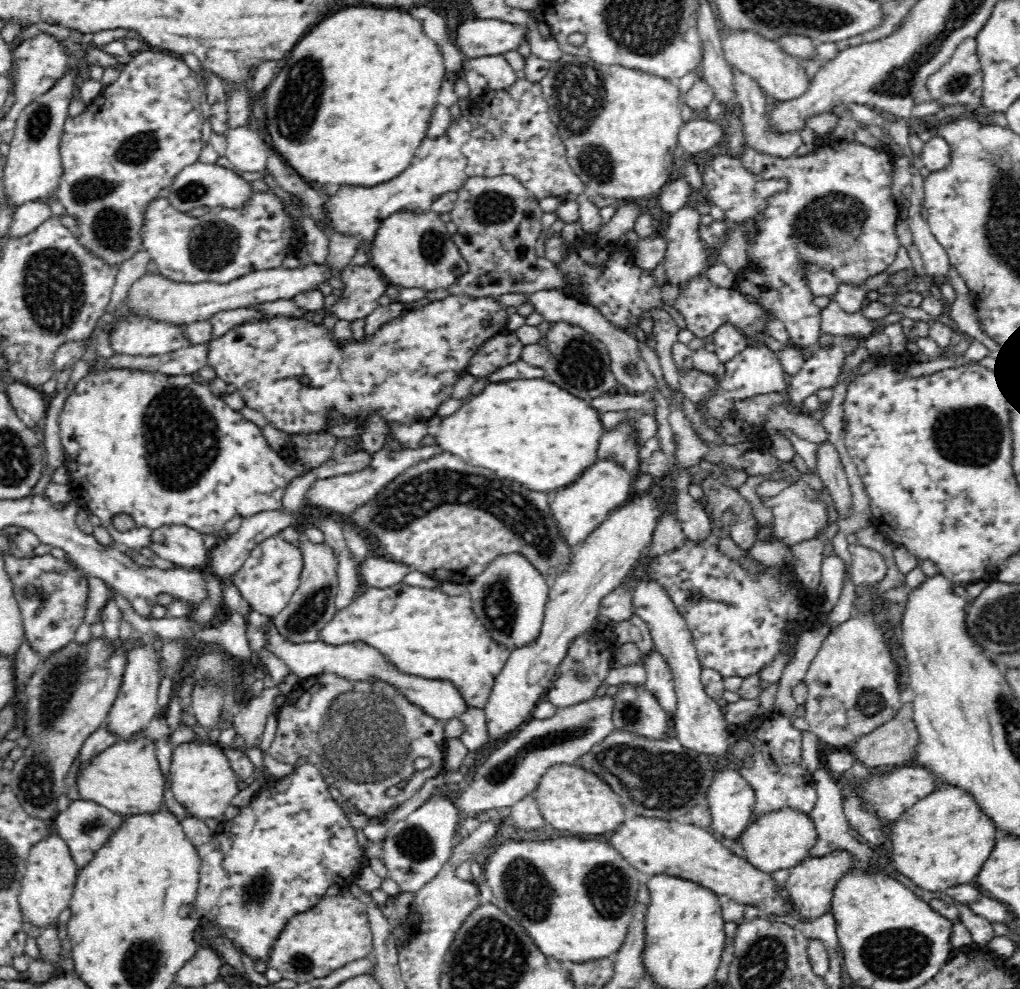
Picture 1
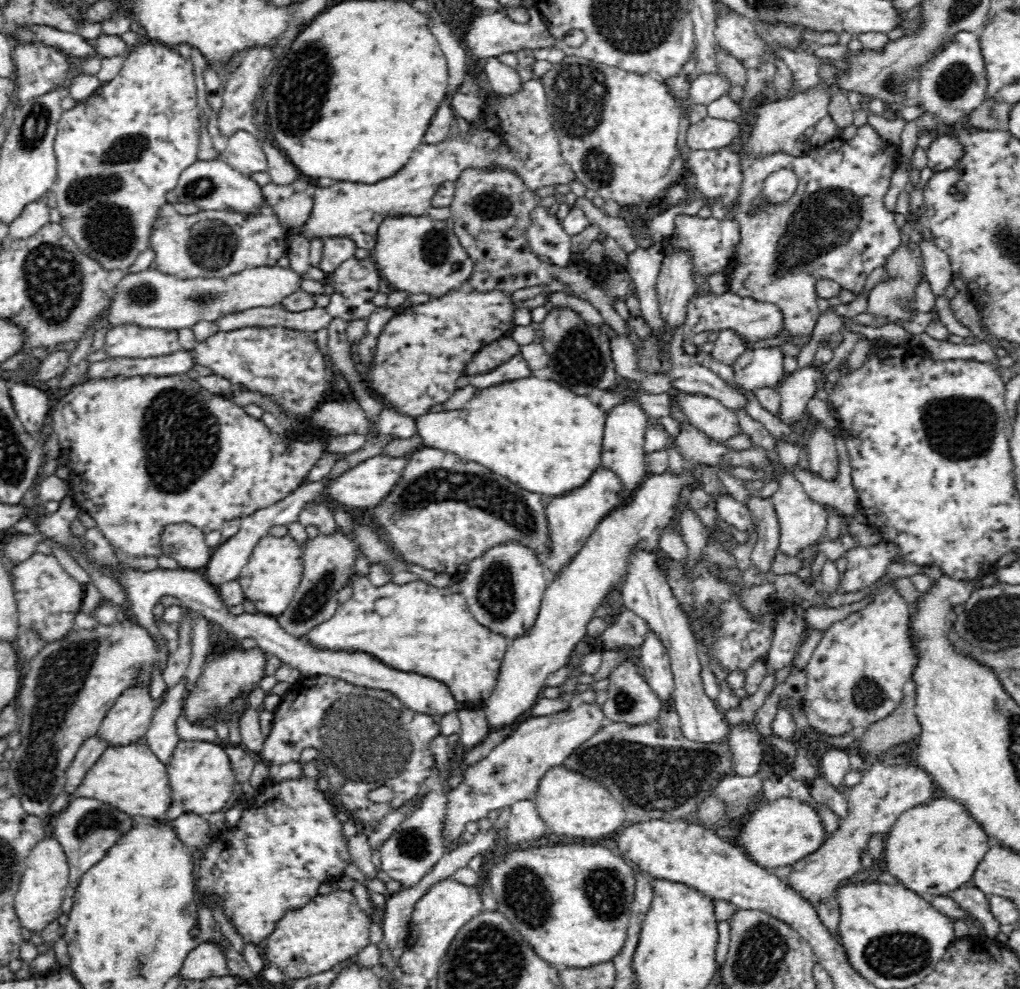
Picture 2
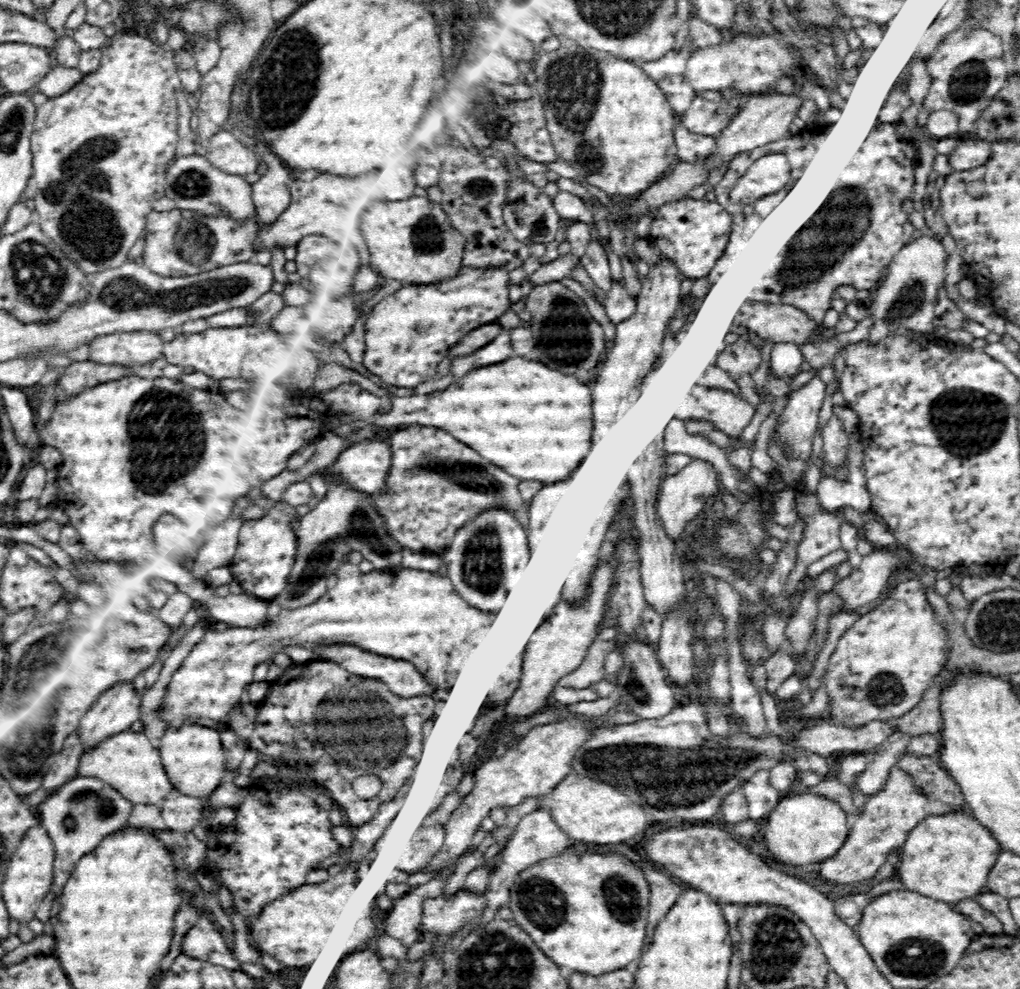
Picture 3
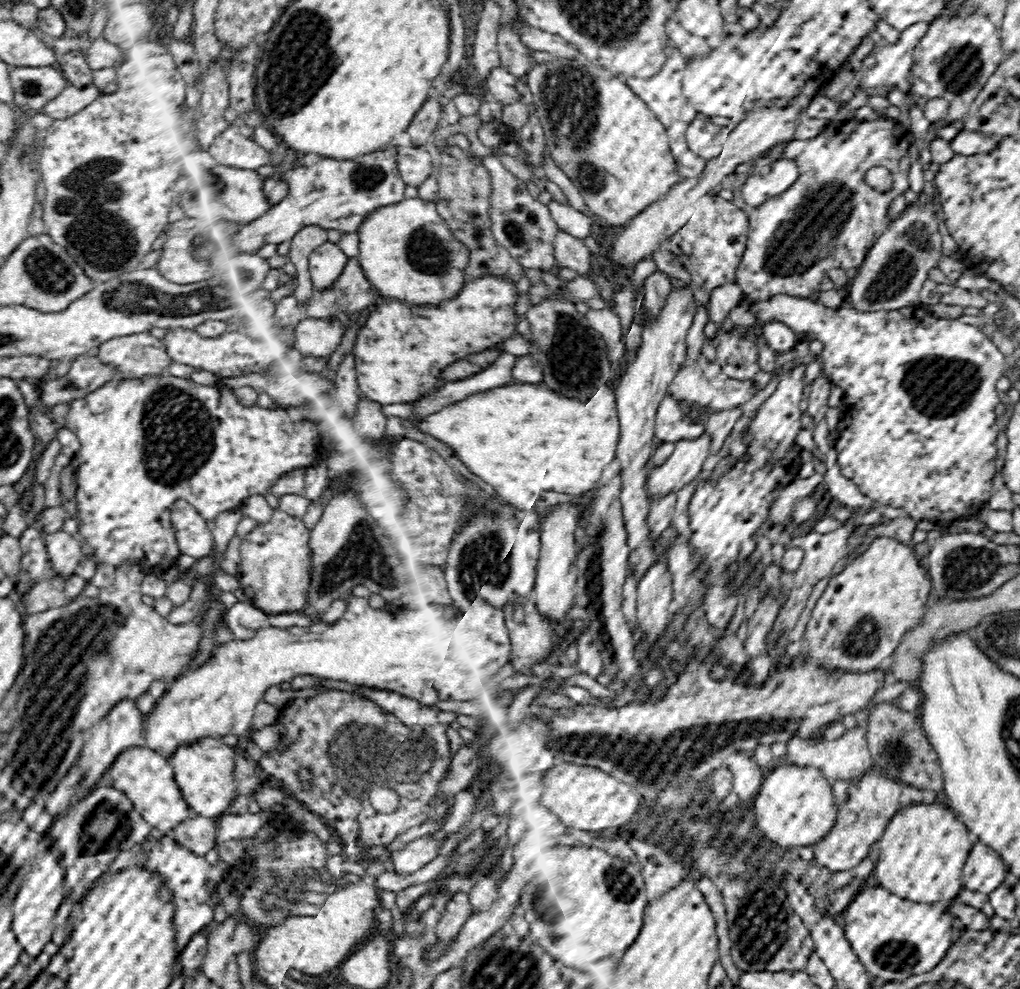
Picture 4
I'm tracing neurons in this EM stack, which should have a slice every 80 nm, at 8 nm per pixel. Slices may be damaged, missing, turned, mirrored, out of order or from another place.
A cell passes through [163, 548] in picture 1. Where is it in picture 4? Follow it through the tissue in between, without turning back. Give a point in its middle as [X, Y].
[194, 537]

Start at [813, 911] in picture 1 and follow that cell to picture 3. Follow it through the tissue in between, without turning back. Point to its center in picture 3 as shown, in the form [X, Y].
[888, 818]

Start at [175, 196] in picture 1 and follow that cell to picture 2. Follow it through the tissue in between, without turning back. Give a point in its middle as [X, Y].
[214, 186]

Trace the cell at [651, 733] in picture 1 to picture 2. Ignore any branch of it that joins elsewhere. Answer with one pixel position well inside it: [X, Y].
[630, 699]

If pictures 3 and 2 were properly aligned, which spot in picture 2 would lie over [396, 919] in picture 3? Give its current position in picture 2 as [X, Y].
[385, 921]

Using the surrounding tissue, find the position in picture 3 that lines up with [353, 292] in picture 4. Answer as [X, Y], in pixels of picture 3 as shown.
[362, 283]

